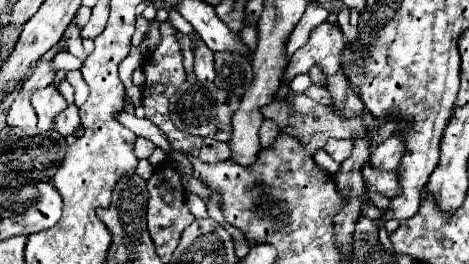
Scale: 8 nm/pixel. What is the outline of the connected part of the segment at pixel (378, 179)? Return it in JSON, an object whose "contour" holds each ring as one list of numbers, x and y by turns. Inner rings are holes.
{"contour":[[369,164,363,166,363,178,365,178,365,188,373,192,381,192,383,196,395,196,399,192,397,188,397,172,381,172,371,168]]}

